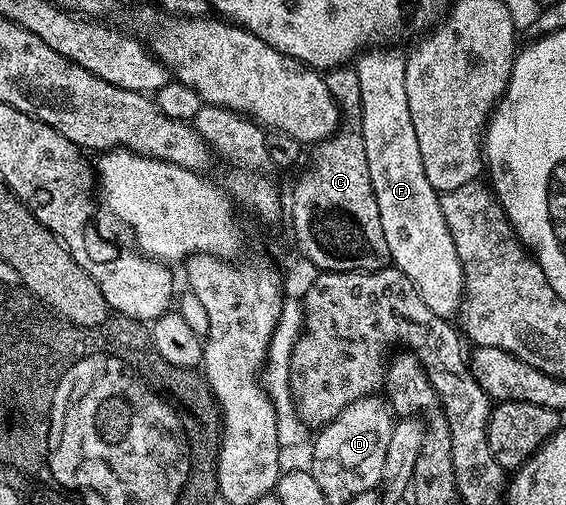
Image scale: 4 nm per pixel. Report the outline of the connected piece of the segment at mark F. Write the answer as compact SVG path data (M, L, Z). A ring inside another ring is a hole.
M393 48L366 49L355 62L361 97L359 129L363 136L363 148L367 152L367 172L371 172L371 188L379 204L379 220L383 224L383 236L387 240L392 265L408 276L423 304L427 304L435 316L449 320L460 311L461 299L465 296L465 273L455 248L455 240L443 220L439 192L431 188L431 180L427 180L427 172L423 172L419 139L415 137L411 108L407 108L406 55L389 49Z

